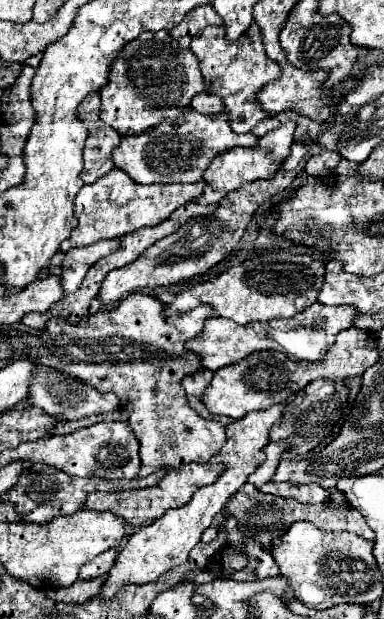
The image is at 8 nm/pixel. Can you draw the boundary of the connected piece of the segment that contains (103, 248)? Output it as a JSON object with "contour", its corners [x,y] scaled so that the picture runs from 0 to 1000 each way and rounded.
{"contour":[[[286,386],[281,393],[245,393],[240,399],[193,399],[188,405],[177,405],[167,412],[161,422],[161,441],[156,441],[156,460],[172,473],[188,473],[208,464],[229,431],[240,431],[240,425],[250,425],[250,418],[286,412],[292,405],[302,405],[302,393],[307,386]]]}

